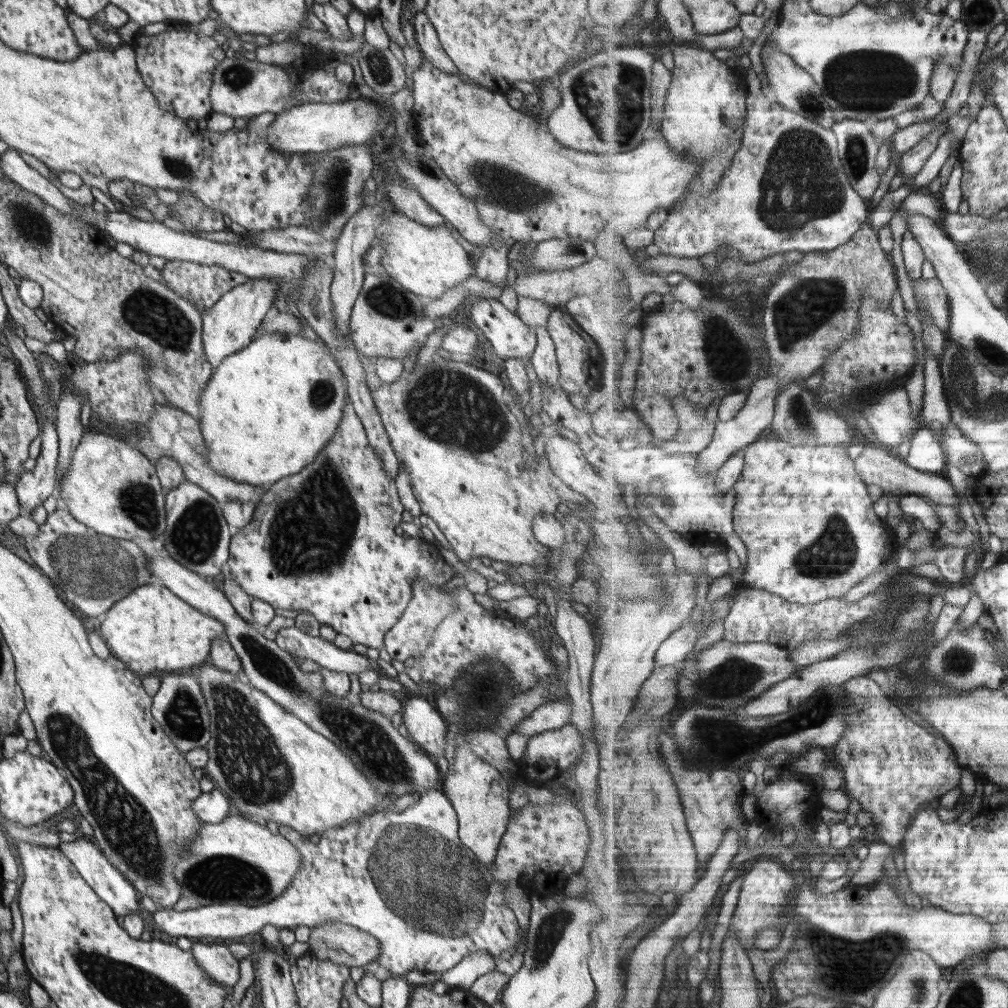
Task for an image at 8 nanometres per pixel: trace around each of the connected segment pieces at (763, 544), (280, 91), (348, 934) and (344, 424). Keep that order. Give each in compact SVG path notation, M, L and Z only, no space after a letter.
M768 431L746 449L746 462L748 462L748 464L746 464L746 472L744 472L742 480L735 486L739 492L739 503L735 510L735 519L737 532L744 538L744 541L748 543L751 550L750 562L744 567L744 576L748 578L747 581L750 585L756 588L770 590L774 594L779 594L789 601L799 602L800 604L818 604L830 598L842 599L845 598L846 594L848 594L852 588L856 588L860 582L864 582L868 576L878 574L880 568L901 548L902 543L899 541L898 531L890 530L886 518L882 518L882 516L876 512L876 500L872 498L872 494L870 494L870 490L868 490L868 488L870 488L868 482L862 478L860 471L858 471L856 460L850 458L848 446L810 446L810 444L792 446L791 442L786 442L783 438L770 434Z
M231 54L213 70L211 79L213 83L209 90L209 100L214 113L248 120L264 113L280 114L298 105L293 101L293 90L297 88L297 83L290 80L288 72L273 63L252 61Z
M329 921L310 929L309 954L339 965L366 966L377 960L380 942L354 926Z
M349 400L344 401L344 413L342 419L338 423L338 429L328 442L326 447L322 448L320 455L316 457L316 461L309 466L304 467L298 474L292 474L285 478L281 478L271 487L266 488L262 498L257 503L252 521L242 529L237 538L235 538L229 546L229 559L227 560L226 570L231 579L254 599L267 602L276 610L298 610L302 613L312 614L316 620L322 623L328 623L336 632L345 634L355 644L364 644L367 648L380 649L383 646L385 634L398 622L402 616L404 609L408 606L412 596L413 582L427 582L432 585L441 586L457 576L457 568L447 564L444 557L439 556L439 549L434 543L428 543L426 540L419 540L417 543L411 540L405 540L396 534L394 529L400 525L402 521L402 512L405 508L400 500L395 479L390 478L388 473L382 468L382 458L376 456L370 446L368 446L368 437L359 420L354 408Z

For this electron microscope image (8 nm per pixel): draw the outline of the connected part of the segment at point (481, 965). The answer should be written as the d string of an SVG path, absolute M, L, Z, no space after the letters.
M484 951L471 952L465 956L460 963L450 972L442 972L441 980L453 988L469 990L471 986L484 974L494 970L496 958Z

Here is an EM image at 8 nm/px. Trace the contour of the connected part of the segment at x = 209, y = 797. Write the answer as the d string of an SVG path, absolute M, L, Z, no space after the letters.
M214 788L193 800L193 809L202 822L216 824L230 815L232 801L220 789Z

